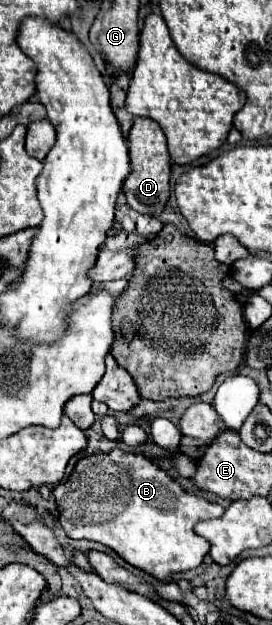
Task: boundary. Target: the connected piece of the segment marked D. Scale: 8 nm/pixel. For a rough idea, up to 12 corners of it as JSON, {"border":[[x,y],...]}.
{"border":[[161,126],[129,130],[129,208],[159,216],[169,200],[171,158]]}

